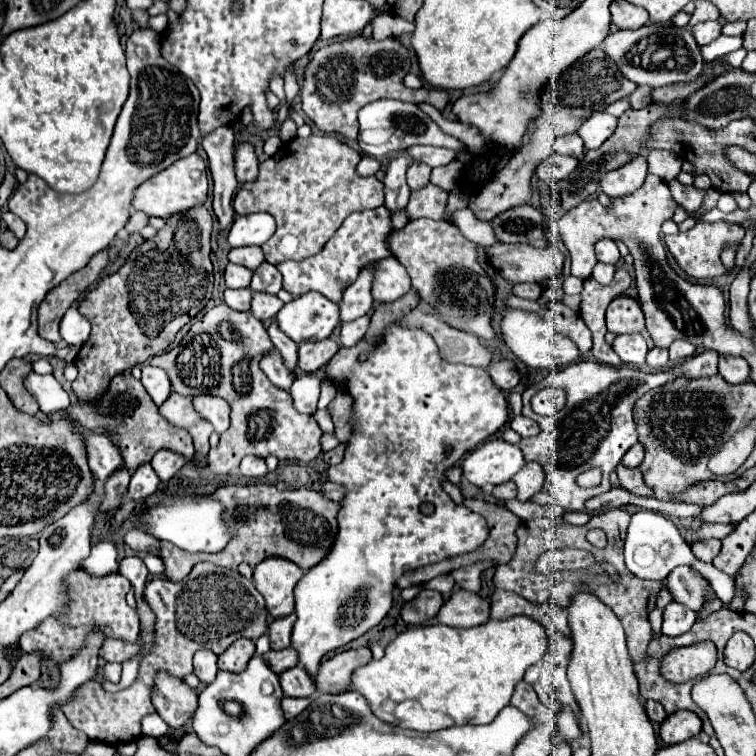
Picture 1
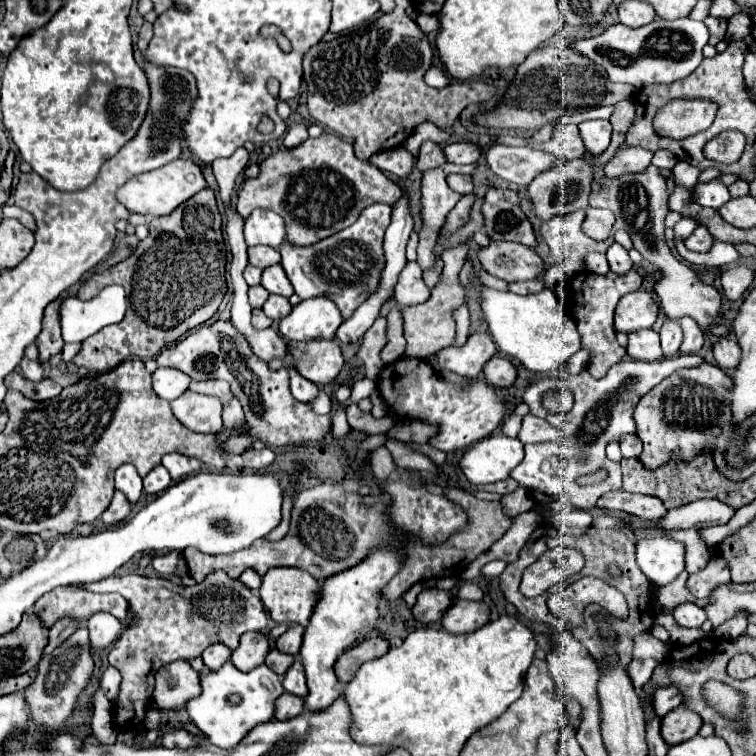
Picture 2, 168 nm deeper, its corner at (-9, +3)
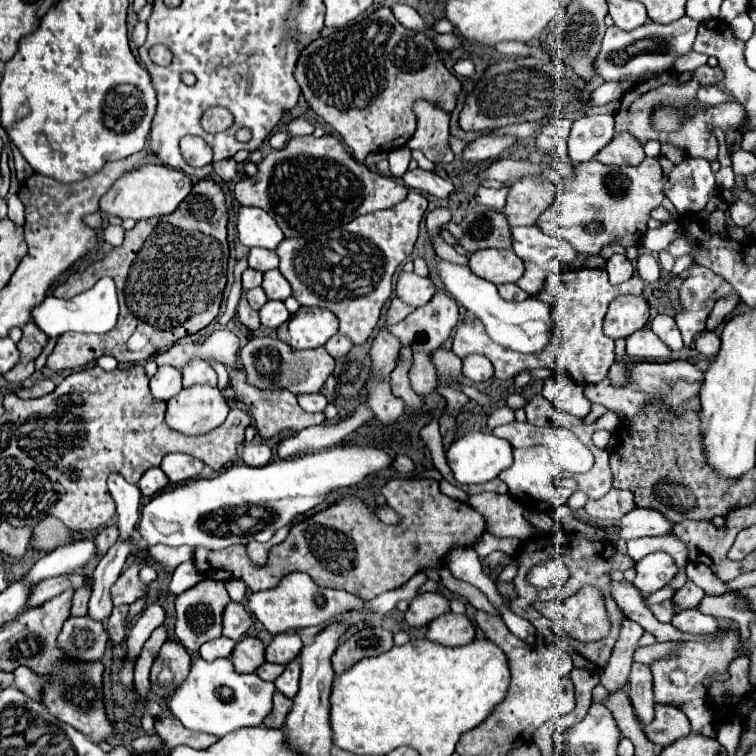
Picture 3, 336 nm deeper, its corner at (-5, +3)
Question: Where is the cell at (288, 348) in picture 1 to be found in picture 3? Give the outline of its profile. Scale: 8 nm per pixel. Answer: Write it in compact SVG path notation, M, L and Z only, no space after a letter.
M316 392L316 394L300 394L298 396L298 404L306 410L306 412L322 412L328 404L326 396Z

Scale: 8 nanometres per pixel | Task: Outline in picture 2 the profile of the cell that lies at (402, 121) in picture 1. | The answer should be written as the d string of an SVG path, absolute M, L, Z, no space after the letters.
M496 144L486 152L488 164L496 164L494 172L500 178L512 180L520 186L528 186L532 182L532 178L548 168L554 166L554 162L558 160L552 154L546 152L538 152L532 148L516 148L516 146L502 146Z

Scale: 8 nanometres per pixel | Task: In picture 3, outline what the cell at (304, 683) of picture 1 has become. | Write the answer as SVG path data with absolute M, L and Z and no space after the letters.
M292 660L290 664L286 664L286 670L276 678L276 688L278 692L282 692L288 698L294 698L298 692L298 678L300 678L300 664L298 660Z

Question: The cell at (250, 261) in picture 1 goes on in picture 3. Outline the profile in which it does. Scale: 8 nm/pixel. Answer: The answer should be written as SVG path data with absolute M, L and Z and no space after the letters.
M250 248L248 266L260 272L268 272L272 268L278 268L278 256L276 252L266 250L266 248Z

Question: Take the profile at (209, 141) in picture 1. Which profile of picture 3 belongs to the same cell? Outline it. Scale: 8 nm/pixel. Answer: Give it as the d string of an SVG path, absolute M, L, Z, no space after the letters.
M226 158L226 160L220 160L220 162L214 162L214 172L224 180L232 180L236 176L236 160L234 158Z

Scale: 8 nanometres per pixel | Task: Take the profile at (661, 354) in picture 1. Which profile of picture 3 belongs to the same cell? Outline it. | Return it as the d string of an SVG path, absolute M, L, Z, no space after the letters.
M658 314L650 322L652 332L670 348L670 350L680 350L682 348L682 336L680 330L670 314Z

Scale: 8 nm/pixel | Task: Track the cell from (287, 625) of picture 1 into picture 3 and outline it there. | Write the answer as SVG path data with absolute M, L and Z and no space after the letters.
M276 634L266 648L266 660L276 664L288 664L302 650L302 640L298 634Z

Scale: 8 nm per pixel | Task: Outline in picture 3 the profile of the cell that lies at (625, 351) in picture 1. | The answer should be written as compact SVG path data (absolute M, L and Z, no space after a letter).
M642 328L626 338L626 354L632 360L664 360L670 356L668 346L650 330Z

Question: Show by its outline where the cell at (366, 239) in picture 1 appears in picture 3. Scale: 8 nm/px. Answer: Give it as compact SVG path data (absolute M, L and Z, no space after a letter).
M410 190L408 198L402 200L400 204L386 208L386 210L376 210L364 216L354 218L352 222L322 234L314 238L286 238L278 244L276 254L280 258L278 270L282 276L290 282L292 286L292 296L302 304L302 306L320 306L328 308L330 312L336 314L340 320L340 332L348 334L354 344L362 344L374 330L380 310L390 298L392 292L392 274L396 266L412 252L416 236L418 236L418 224L422 214L426 212L426 198L420 192Z

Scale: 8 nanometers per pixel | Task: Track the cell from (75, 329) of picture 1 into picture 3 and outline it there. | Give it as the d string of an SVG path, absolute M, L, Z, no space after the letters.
M100 278L94 288L82 292L80 296L74 296L70 300L46 296L40 306L32 310L32 320L44 330L50 338L62 336L66 332L84 332L84 334L104 334L110 332L116 326L118 320L118 296L116 296L116 284L112 278Z

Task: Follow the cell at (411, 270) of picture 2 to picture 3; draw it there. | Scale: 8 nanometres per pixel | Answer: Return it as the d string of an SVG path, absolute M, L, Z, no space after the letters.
M414 272L398 274L396 296L402 302L408 302L410 306L418 308L418 306L424 306L428 300L432 300L432 294L434 294L434 282L430 278L422 278Z

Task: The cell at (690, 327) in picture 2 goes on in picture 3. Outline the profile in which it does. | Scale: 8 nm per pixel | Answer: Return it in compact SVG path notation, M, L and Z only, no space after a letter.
M698 264L688 270L688 276L680 286L680 300L684 310L676 314L676 324L682 332L684 346L690 346L696 334L704 330L706 316L710 314L714 302L730 292L732 286L712 270L706 270Z

